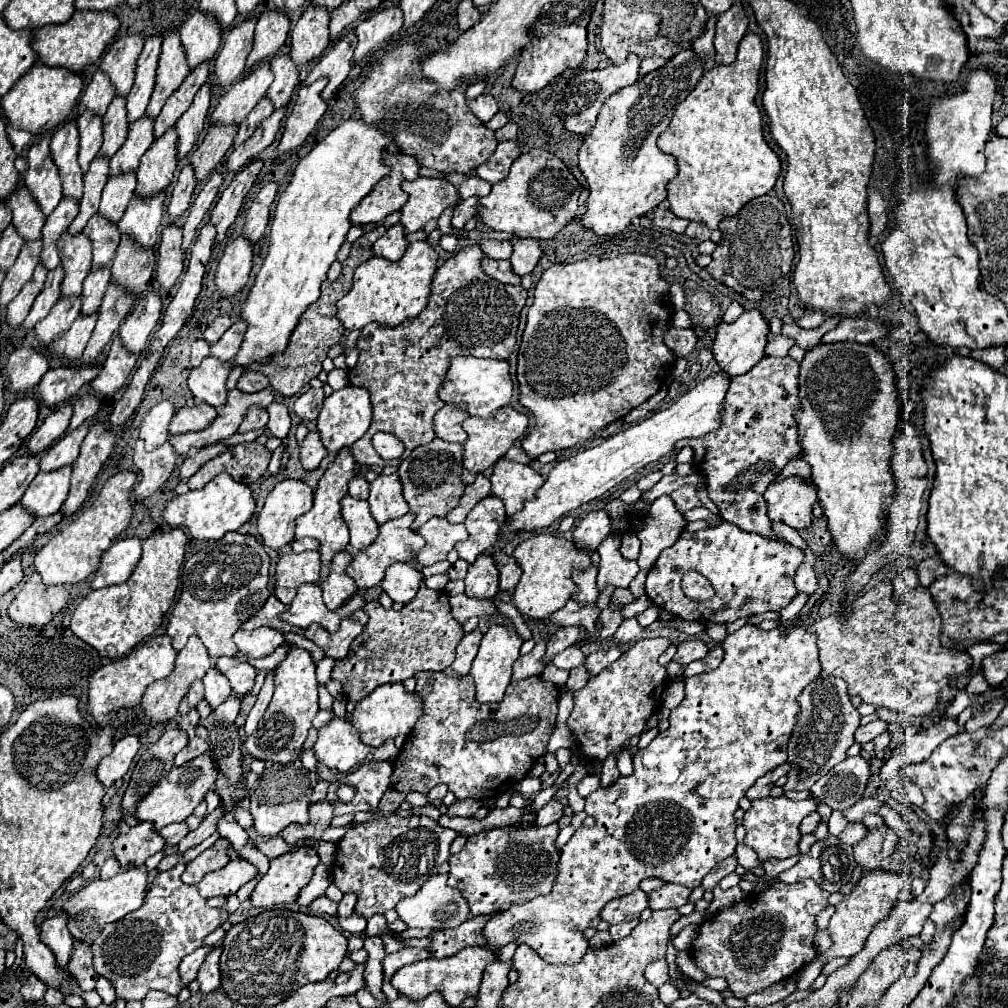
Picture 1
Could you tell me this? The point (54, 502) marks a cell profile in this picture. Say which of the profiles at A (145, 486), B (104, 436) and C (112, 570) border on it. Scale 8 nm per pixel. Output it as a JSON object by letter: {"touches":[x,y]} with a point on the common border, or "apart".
{"A":"apart","B":{"touches":[69,489]},"C":"apart"}

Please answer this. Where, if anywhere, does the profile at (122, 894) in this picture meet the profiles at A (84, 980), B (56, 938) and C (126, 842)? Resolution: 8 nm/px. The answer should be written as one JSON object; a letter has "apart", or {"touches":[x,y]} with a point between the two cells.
{"A":{"touches":[83,941]},"B":{"touches":[68,927]},"C":{"touches":[133,865]}}

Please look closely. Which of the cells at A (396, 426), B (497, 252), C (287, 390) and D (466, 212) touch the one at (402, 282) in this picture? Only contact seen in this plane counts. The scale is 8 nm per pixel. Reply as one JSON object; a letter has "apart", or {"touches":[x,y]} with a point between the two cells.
{"A":{"touches":[406,319]},"B":"apart","C":{"touches":[346,294]},"D":"apart"}

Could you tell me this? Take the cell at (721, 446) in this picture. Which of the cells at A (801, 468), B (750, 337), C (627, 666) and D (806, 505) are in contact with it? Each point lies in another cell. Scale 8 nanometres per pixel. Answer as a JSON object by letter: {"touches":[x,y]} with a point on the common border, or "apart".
{"A":{"touches":[786,464]},"B":{"touches":[748,369]},"C":"apart","D":{"touches":[765,501]}}

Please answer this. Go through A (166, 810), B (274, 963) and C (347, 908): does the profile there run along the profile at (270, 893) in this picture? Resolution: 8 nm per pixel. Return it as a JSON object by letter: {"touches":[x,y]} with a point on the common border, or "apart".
{"A":"apart","B":{"touches":[271,907]},"C":"apart"}

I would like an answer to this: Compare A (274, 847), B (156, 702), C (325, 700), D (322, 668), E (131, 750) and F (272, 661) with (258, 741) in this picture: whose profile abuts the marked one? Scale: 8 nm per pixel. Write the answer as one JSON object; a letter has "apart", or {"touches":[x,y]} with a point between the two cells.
{"A":"apart","B":"apart","C":{"touches":[318,697]},"D":{"touches":[315,675]},"E":"apart","F":{"touches":[282,659]}}

